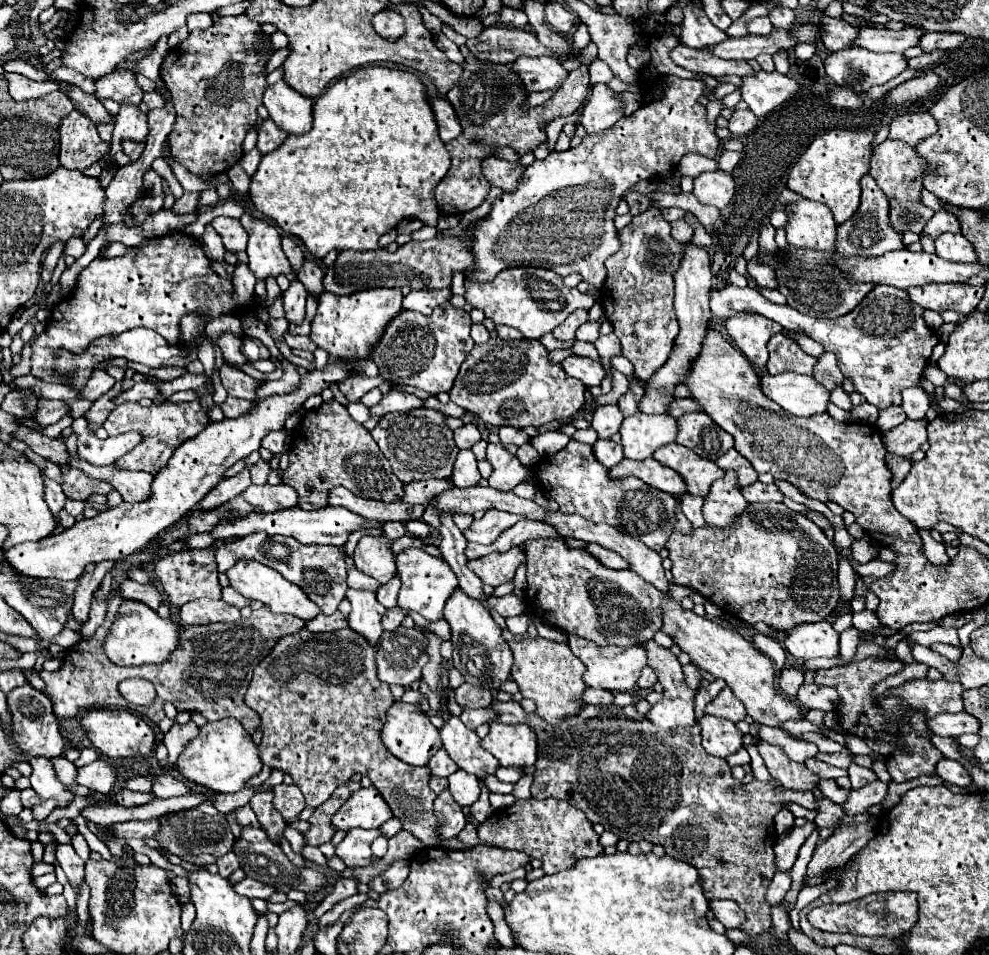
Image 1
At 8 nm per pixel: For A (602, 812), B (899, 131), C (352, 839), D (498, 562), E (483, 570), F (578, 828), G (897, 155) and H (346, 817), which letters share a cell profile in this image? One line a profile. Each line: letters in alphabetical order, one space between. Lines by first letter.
A
B
C
D E
F
G
H

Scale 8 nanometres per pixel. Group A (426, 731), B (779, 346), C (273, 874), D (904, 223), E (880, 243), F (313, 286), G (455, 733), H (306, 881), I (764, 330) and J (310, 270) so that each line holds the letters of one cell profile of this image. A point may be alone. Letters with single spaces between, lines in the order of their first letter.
A
B
C H
D
E
F J
G
I

